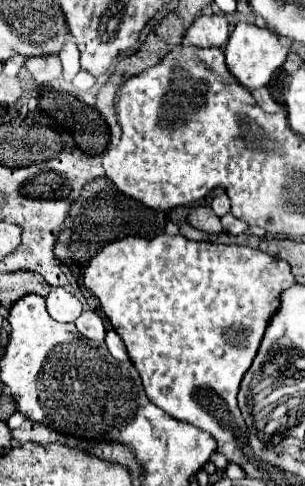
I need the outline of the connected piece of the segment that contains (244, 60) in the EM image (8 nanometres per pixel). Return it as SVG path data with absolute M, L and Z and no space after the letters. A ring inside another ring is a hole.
M239 22L235 26L233 34L229 36L229 42L227 42L223 52L225 52L225 62L227 62L227 68L231 70L231 74L243 86L247 86L249 90L255 90L259 86L265 86L271 80L273 72L283 66L289 50L285 46L281 46L279 36L273 30L259 28L259 26L249 24L249 22Z

